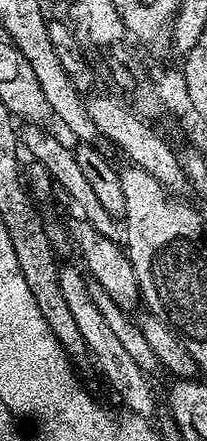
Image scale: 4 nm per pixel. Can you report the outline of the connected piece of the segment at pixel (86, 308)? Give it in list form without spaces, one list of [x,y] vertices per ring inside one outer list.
[[[62,262],[59,266],[59,289],[63,289],[63,297],[71,308],[71,317],[75,317],[75,325],[79,325],[79,333],[83,333],[83,341],[89,347],[89,355],[97,358],[97,367],[105,374],[107,382],[113,386],[114,391],[121,395],[121,399],[127,405],[128,410],[146,417],[152,416],[153,391],[149,385],[147,372],[135,365],[134,359],[123,349],[122,343],[115,338],[107,321],[103,321],[103,313],[91,301],[91,293],[87,293],[89,279],[86,272],[80,266],[73,263]]]

